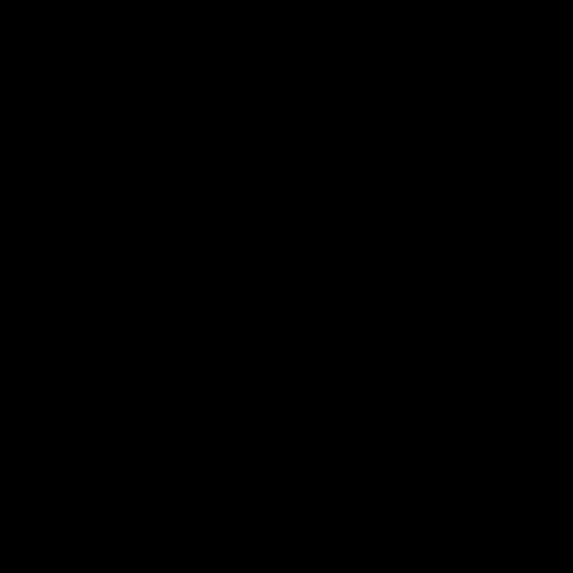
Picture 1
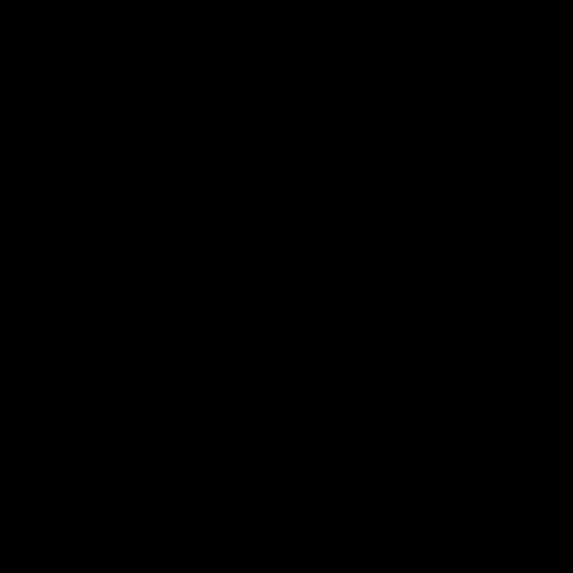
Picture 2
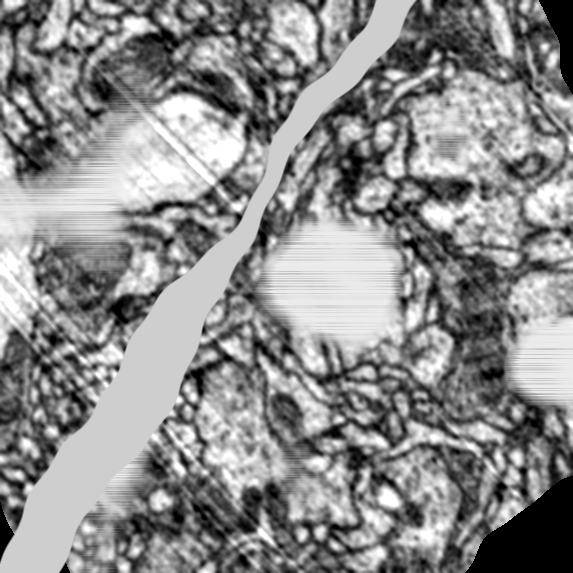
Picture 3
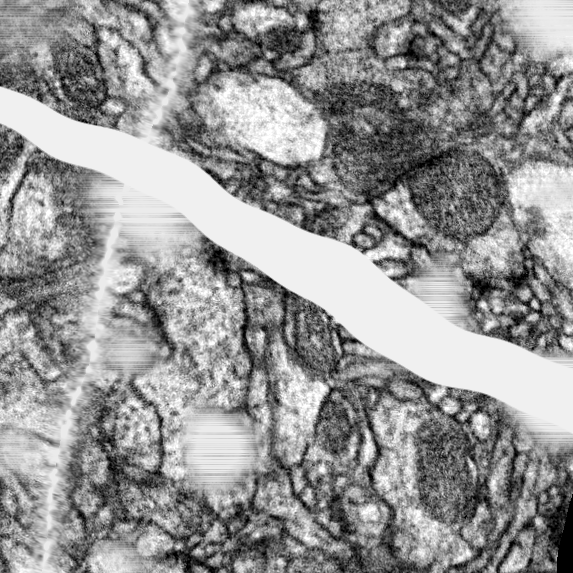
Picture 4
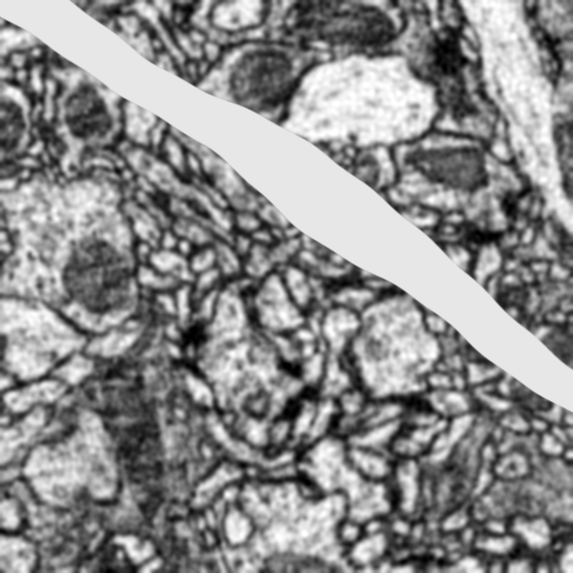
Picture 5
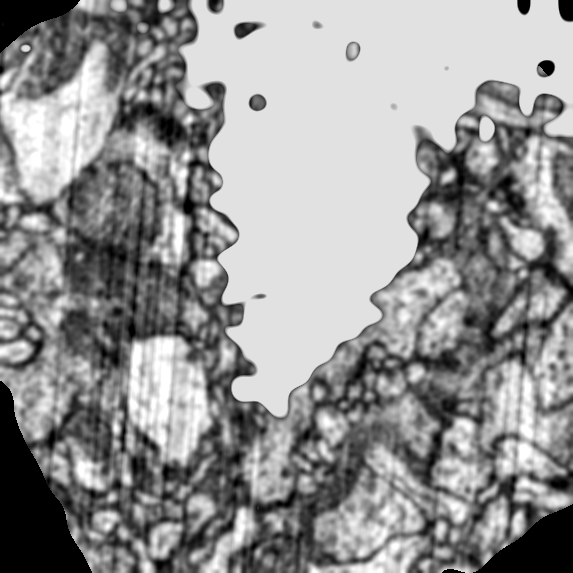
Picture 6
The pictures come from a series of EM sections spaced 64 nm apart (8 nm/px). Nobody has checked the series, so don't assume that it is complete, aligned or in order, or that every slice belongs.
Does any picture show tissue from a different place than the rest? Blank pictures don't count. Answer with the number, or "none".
none

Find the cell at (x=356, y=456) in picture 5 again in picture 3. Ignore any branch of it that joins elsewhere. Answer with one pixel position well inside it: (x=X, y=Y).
(x=315, y=464)

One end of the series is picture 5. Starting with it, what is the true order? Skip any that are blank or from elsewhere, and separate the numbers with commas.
5, 3, 6, 4

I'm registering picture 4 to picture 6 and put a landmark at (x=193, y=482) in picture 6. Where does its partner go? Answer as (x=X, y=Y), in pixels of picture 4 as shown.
(x=189, y=89)

